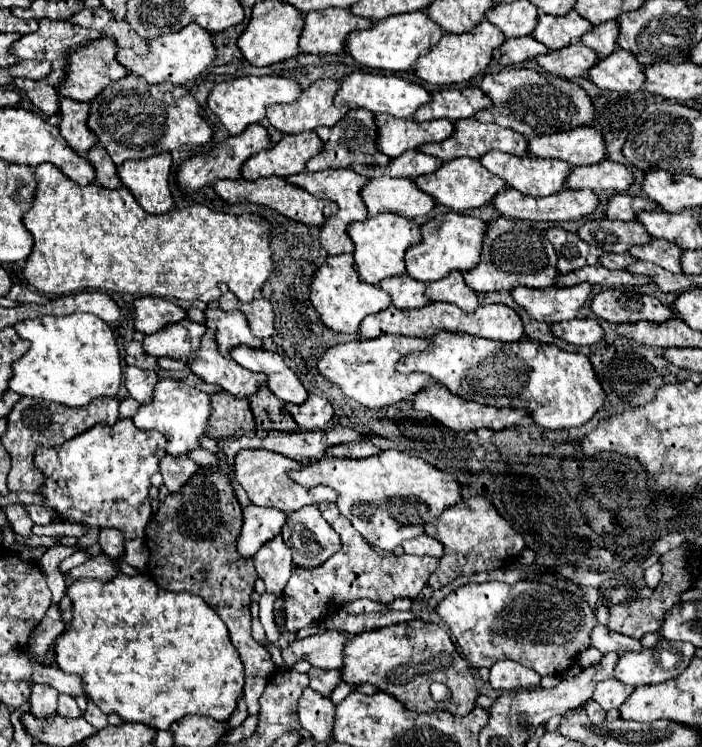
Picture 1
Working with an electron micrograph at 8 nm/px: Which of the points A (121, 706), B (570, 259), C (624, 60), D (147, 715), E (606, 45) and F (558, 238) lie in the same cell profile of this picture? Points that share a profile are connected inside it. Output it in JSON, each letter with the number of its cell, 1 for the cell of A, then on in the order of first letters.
{"A":1,"B":2,"C":3,"D":1,"E":4,"F":2}

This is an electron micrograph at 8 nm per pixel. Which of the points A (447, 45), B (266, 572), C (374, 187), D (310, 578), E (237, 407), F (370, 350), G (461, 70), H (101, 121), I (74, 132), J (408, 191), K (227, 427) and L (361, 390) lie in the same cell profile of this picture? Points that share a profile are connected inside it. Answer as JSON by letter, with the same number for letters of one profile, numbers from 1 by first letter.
{"A":1,"B":2,"C":3,"D":4,"E":5,"F":6,"G":1,"H":7,"I":8,"J":3,"K":5,"L":6}

